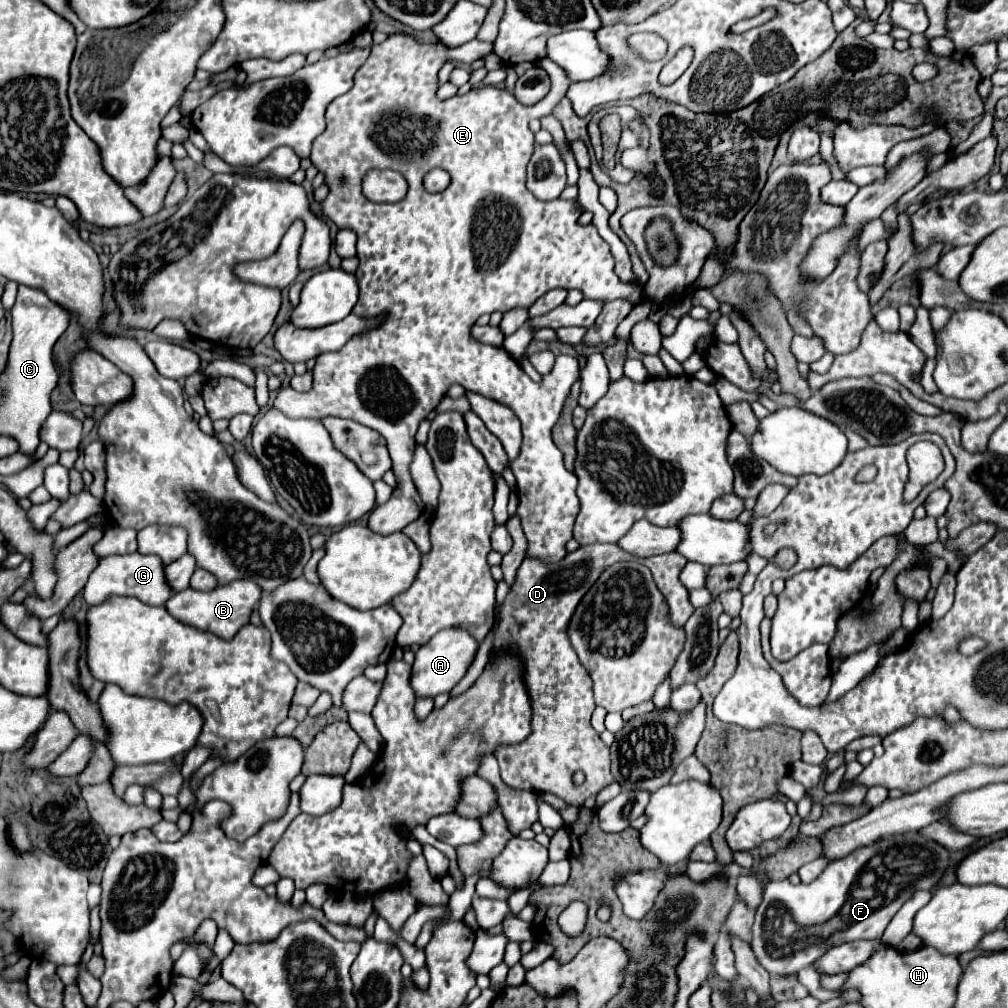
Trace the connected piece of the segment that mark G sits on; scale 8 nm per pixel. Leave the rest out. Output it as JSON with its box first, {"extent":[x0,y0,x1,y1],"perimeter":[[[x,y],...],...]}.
{"extent":[85,555,171,605],"perimeter":[[[111,555],[103,557],[99,561],[99,567],[89,575],[89,581],[85,585],[85,601],[89,605],[101,605],[111,595],[119,597],[137,597],[147,605],[165,605],[171,597],[171,587],[165,579],[165,565],[157,555]]]}

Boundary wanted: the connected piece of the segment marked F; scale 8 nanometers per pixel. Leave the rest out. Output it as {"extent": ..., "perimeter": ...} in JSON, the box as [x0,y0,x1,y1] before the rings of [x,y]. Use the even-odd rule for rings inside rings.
{"extent":[751,833,949,975],"perimeter":[[[901,833],[875,841],[869,847],[859,847],[847,857],[833,861],[825,867],[825,871],[809,885],[799,883],[791,885],[785,881],[773,881],[763,891],[763,901],[757,907],[751,949],[771,975],[791,975],[803,967],[811,967],[817,957],[823,957],[833,945],[843,945],[847,941],[857,939],[881,939],[885,927],[895,917],[905,901],[913,897],[915,891],[925,889],[931,891],[939,885],[941,877],[949,867],[949,849],[939,845],[933,839],[923,837],[921,833]]]}

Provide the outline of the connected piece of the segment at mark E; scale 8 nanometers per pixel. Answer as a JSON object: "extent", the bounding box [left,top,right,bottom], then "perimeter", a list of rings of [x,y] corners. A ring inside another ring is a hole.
{"extent":[273,33,645,561],"perimeter":[[[395,33],[371,47],[369,59],[355,75],[355,87],[329,105],[325,113],[327,129],[317,137],[311,151],[311,163],[325,175],[329,187],[329,195],[321,201],[321,213],[339,229],[357,233],[359,275],[355,273],[355,277],[361,293],[353,313],[359,317],[389,313],[389,319],[377,331],[365,333],[365,337],[353,337],[341,351],[319,355],[313,367],[311,391],[299,393],[291,387],[279,389],[273,405],[289,417],[321,419],[333,415],[353,419],[385,437],[393,459],[397,487],[385,505],[377,505],[369,513],[369,529],[379,535],[401,531],[423,511],[423,501],[409,473],[415,451],[415,433],[419,423],[439,405],[449,385],[459,383],[467,391],[509,405],[523,427],[521,455],[513,461],[513,473],[517,477],[519,517],[529,541],[527,555],[543,561],[559,561],[567,553],[565,543],[571,539],[573,523],[579,513],[579,499],[575,495],[577,477],[565,469],[563,453],[555,447],[551,429],[559,419],[571,385],[579,377],[577,357],[559,355],[551,373],[547,373],[541,383],[533,383],[503,347],[477,343],[471,339],[469,331],[483,313],[509,311],[515,307],[529,309],[539,297],[557,287],[579,289],[585,293],[585,299],[599,299],[605,303],[625,299],[631,301],[631,305],[645,301],[645,287],[619,281],[613,273],[609,245],[601,241],[601,235],[593,225],[581,227],[577,223],[581,215],[577,201],[557,199],[557,203],[543,203],[525,187],[525,167],[533,155],[529,121],[551,115],[571,85],[567,73],[555,61],[551,63],[546,57],[541,59],[551,88],[547,97],[533,107],[523,107],[507,89],[497,86],[472,88],[467,95],[455,95],[445,101],[437,99],[438,73],[446,62],[454,60],[471,64],[492,52],[492,43],[478,39],[461,47],[445,47],[439,41],[425,43],[411,35]],[[435,167],[441,167],[451,175],[451,185],[443,193],[433,195],[423,189],[423,177]],[[369,169],[399,171],[409,185],[407,197],[393,205],[373,203],[363,197],[359,177],[365,177]]]}

